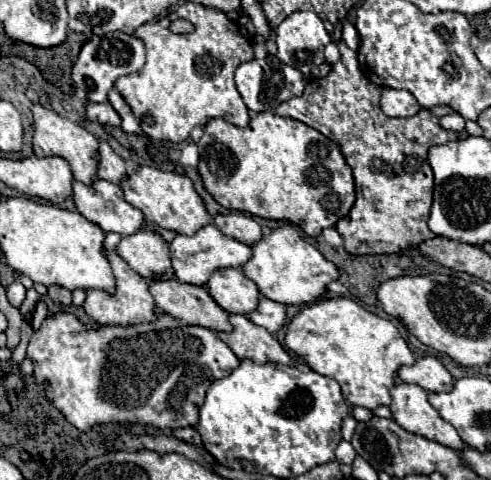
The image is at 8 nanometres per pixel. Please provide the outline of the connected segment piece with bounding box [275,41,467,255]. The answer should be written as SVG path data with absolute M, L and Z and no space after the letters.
M337 41L341 59L327 77L309 79L301 97L283 101L275 113L291 117L337 141L355 179L355 205L347 217L339 219L337 231L345 239L345 249L351 255L381 255L407 251L423 239L435 237L427 227L433 171L427 161L427 149L447 141L463 139L467 133L453 133L439 127L439 119L421 109L409 119L391 119L379 109L381 87L371 83L359 69L357 53L345 41Z

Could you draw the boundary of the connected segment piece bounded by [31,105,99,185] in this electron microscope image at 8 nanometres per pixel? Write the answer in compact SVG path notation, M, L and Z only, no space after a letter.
M33 105L33 119L35 119L35 135L33 135L33 151L37 157L63 157L71 163L73 175L77 181L91 185L97 179L97 165L99 165L99 141L95 135L85 131L83 127L75 125L73 121L59 117L55 111L45 109L41 105Z

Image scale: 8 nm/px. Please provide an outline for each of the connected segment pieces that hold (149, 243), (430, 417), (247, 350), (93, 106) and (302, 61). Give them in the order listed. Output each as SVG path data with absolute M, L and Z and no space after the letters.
M141 229L135 235L127 235L117 245L117 253L135 273L145 279L167 281L175 277L169 259L169 247L159 233Z
M397 383L395 387L391 387L391 397L393 419L405 431L437 441L445 447L451 447L453 451L467 449L455 427L441 419L441 415L431 407L431 403L427 401L427 391L423 391L419 385Z
M229 315L233 331L231 333L215 333L239 359L251 359L259 365L263 363L281 363L295 365L295 359L279 345L279 341L263 327L255 325L245 315Z
M87 103L85 113L91 121L97 121L101 125L121 125L121 119L111 103Z
M295 11L275 29L277 57L303 75L311 75L325 61L323 49L329 41L323 21L313 11Z

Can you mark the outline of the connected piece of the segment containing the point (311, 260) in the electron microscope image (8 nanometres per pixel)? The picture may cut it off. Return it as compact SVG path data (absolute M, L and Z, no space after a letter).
M289 223L277 227L271 235L251 245L251 249L253 257L243 265L243 273L257 283L259 291L267 299L283 305L311 305L315 299L323 297L327 285L339 277L337 267L327 261L311 243L307 243Z

